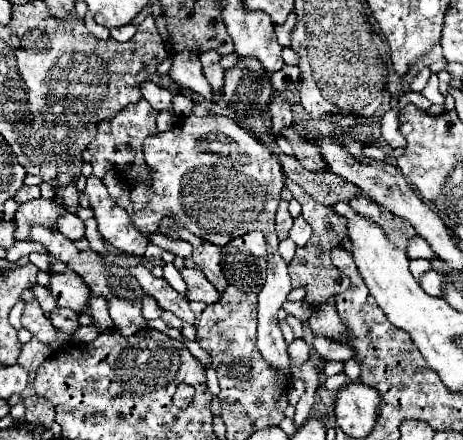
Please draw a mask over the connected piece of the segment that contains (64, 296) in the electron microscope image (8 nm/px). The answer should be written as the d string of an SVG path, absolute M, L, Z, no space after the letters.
M73 271L51 273L51 281L47 289L59 307L69 307L75 313L85 311L87 299L91 297L83 279L79 279L79 275L75 275Z

